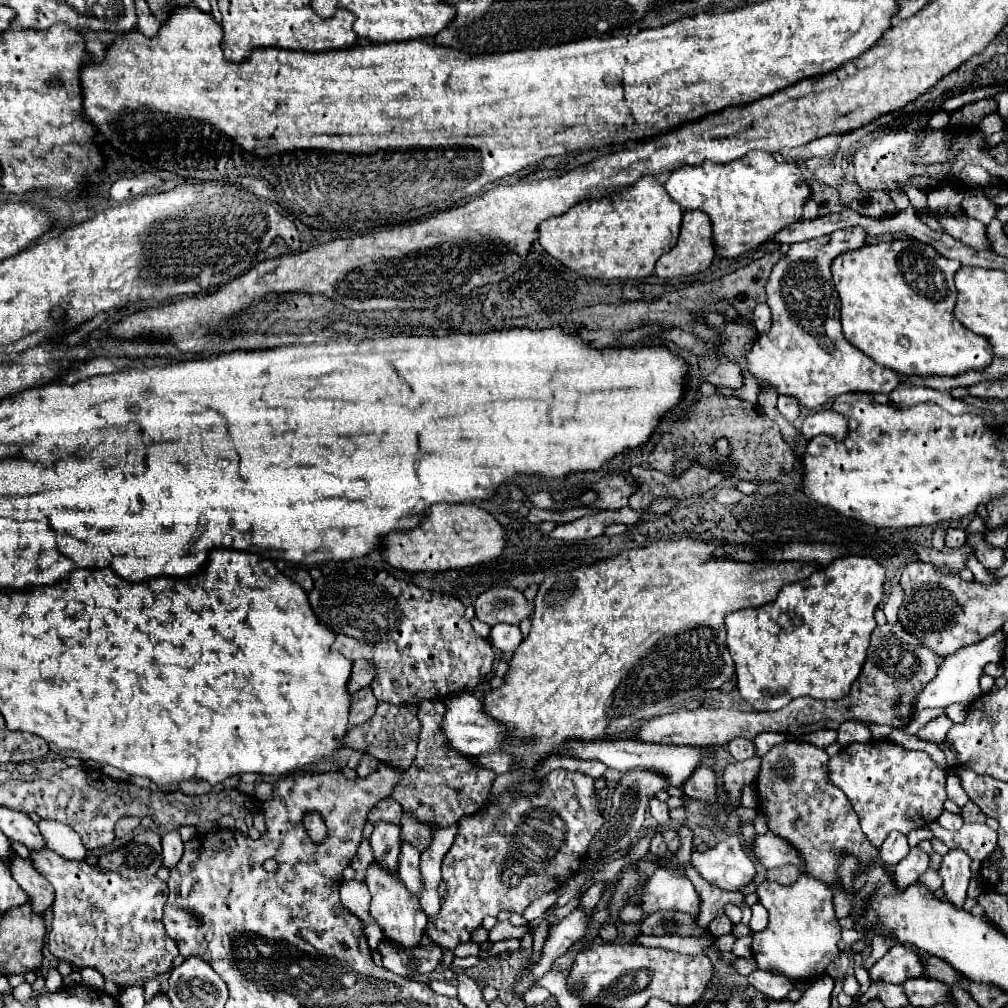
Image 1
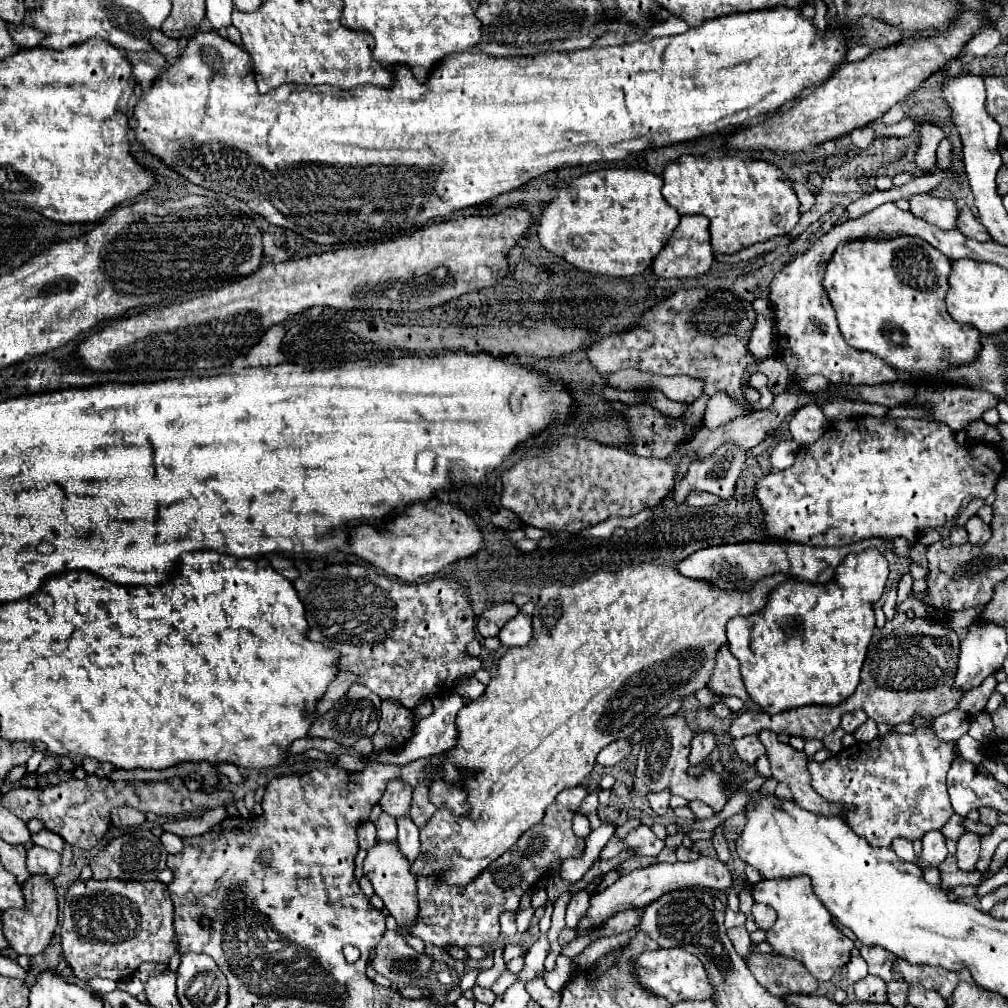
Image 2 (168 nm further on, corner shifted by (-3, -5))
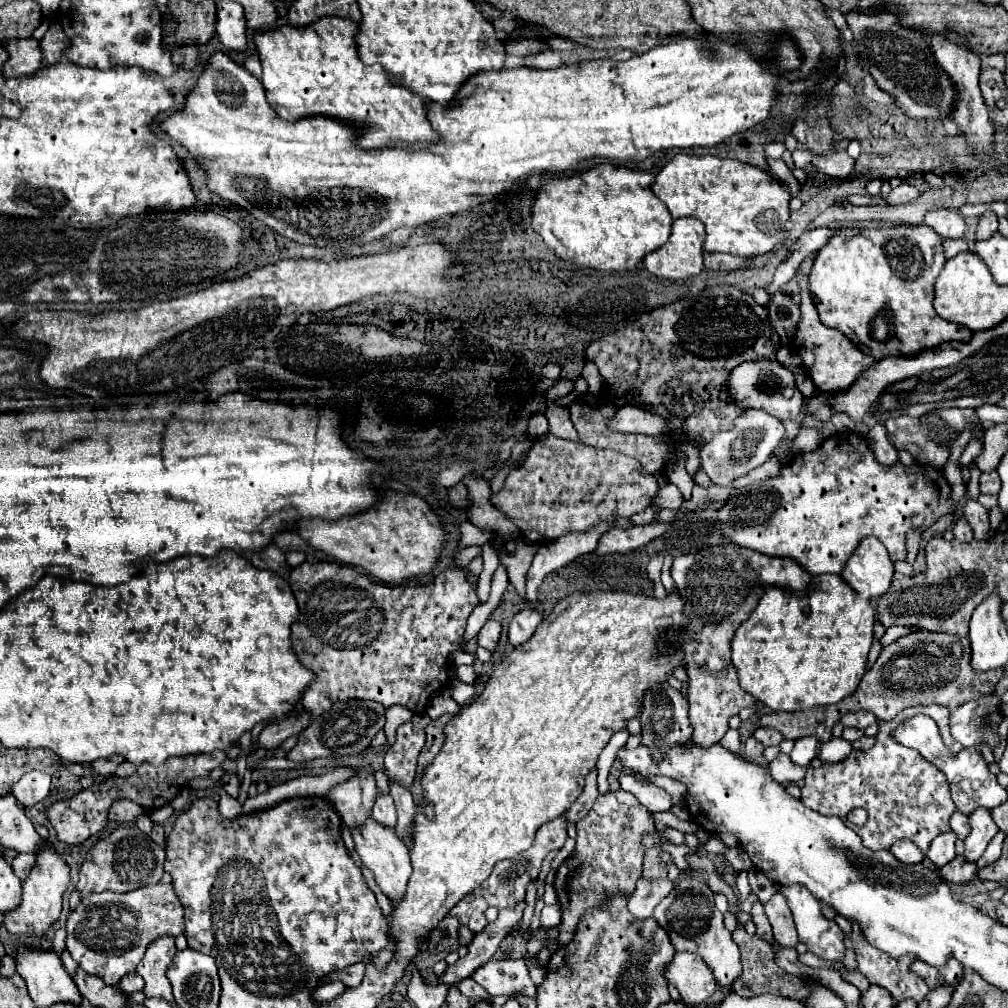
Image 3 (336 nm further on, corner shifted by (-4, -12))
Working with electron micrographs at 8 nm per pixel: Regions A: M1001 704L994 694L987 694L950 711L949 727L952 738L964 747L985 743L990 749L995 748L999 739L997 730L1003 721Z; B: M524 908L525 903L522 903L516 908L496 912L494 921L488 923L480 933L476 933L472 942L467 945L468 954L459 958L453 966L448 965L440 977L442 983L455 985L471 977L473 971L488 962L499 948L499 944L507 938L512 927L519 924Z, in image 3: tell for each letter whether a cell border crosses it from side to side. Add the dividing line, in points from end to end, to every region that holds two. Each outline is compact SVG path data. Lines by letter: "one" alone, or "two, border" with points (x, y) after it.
A: one
B: one

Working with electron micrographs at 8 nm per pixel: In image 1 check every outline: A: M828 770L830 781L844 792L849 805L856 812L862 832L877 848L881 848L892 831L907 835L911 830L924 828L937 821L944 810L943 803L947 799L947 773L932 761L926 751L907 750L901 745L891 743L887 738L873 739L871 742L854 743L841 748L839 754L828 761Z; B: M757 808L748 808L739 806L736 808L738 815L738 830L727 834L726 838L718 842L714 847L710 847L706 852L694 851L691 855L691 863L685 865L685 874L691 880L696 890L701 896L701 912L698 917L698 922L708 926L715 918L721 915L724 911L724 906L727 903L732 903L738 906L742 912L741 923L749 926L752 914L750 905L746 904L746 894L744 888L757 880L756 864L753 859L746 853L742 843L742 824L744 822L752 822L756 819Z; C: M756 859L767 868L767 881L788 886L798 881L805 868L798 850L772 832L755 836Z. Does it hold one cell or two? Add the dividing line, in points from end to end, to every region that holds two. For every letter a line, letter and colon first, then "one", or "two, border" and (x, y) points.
A: one
B: two, border (690, 865), (693, 865), (711, 883), (723, 889), (740, 890)
C: two, border (768, 869), (784, 864), (793, 864), (801, 872)

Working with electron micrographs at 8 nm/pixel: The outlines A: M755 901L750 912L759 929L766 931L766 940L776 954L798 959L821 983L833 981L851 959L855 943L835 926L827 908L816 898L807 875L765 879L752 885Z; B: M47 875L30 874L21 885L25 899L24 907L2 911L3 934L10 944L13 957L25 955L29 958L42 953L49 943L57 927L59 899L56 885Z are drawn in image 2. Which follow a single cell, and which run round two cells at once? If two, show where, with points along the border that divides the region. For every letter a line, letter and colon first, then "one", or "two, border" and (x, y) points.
A: two, border (755, 902), (766, 903), (776, 913), (775, 922), (766, 932)
B: one

